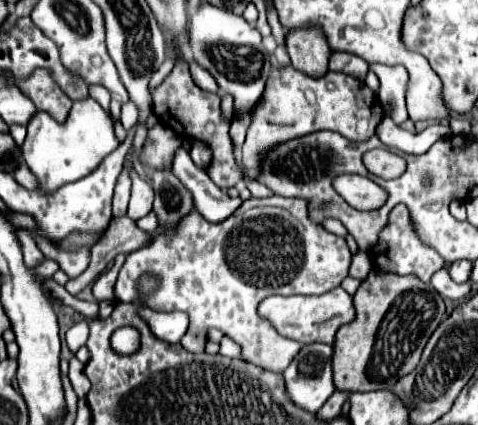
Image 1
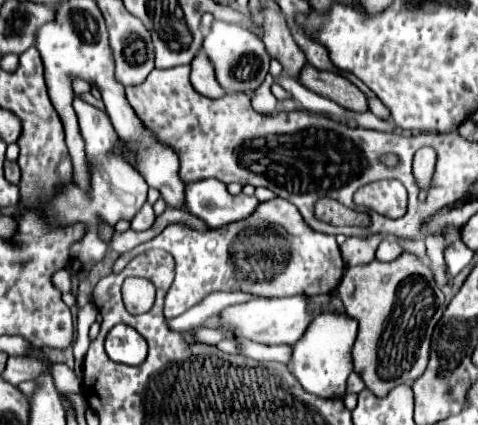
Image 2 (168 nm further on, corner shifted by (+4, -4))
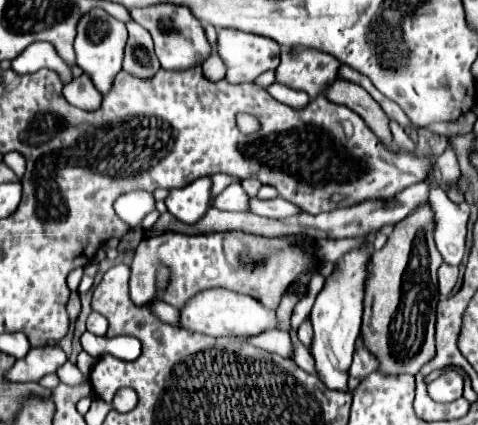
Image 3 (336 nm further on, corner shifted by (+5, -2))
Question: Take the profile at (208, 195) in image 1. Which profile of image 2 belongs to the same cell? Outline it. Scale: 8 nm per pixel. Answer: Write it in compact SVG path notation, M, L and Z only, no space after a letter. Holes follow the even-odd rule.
M207 179L185 185L187 211L201 217L211 229L247 219L259 205L255 195L229 195L225 183L219 179Z

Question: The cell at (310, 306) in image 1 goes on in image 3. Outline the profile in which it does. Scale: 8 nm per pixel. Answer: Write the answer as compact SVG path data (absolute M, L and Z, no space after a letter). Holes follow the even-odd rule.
M224 287L206 289L188 301L188 305L180 311L182 327L204 333L210 337L238 337L238 335L260 335L266 331L278 329L278 317L274 309L264 307L258 299L242 293L234 293Z

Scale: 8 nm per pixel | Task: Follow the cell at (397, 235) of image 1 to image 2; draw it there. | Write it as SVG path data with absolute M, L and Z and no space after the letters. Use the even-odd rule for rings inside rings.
M377 181L361 187L353 195L353 203L373 209L381 215L399 218L406 213L408 194L399 181Z

